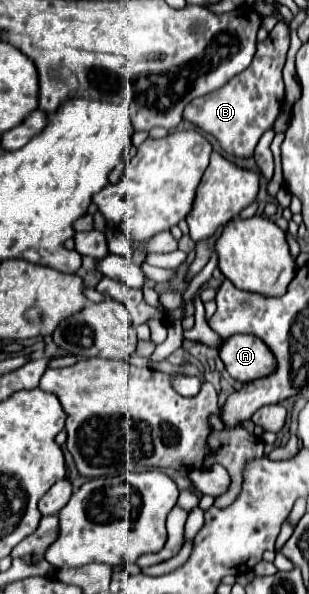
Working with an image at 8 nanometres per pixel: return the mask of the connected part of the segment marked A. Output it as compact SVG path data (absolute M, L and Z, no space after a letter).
M233 334L223 338L219 356L231 378L239 382L251 382L275 370L275 358L271 350L257 336Z

